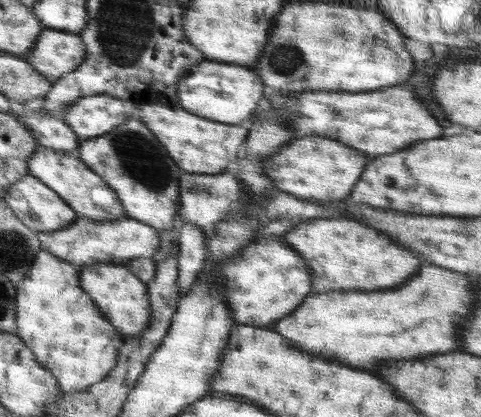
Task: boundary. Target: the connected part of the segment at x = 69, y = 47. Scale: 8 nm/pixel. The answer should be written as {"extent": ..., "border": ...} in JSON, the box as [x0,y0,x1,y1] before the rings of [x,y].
{"extent":[23,28,87,85],"border":[[[45,28],[32,53],[23,58],[55,85],[59,78],[77,70],[87,57],[87,44],[79,34]]]}

